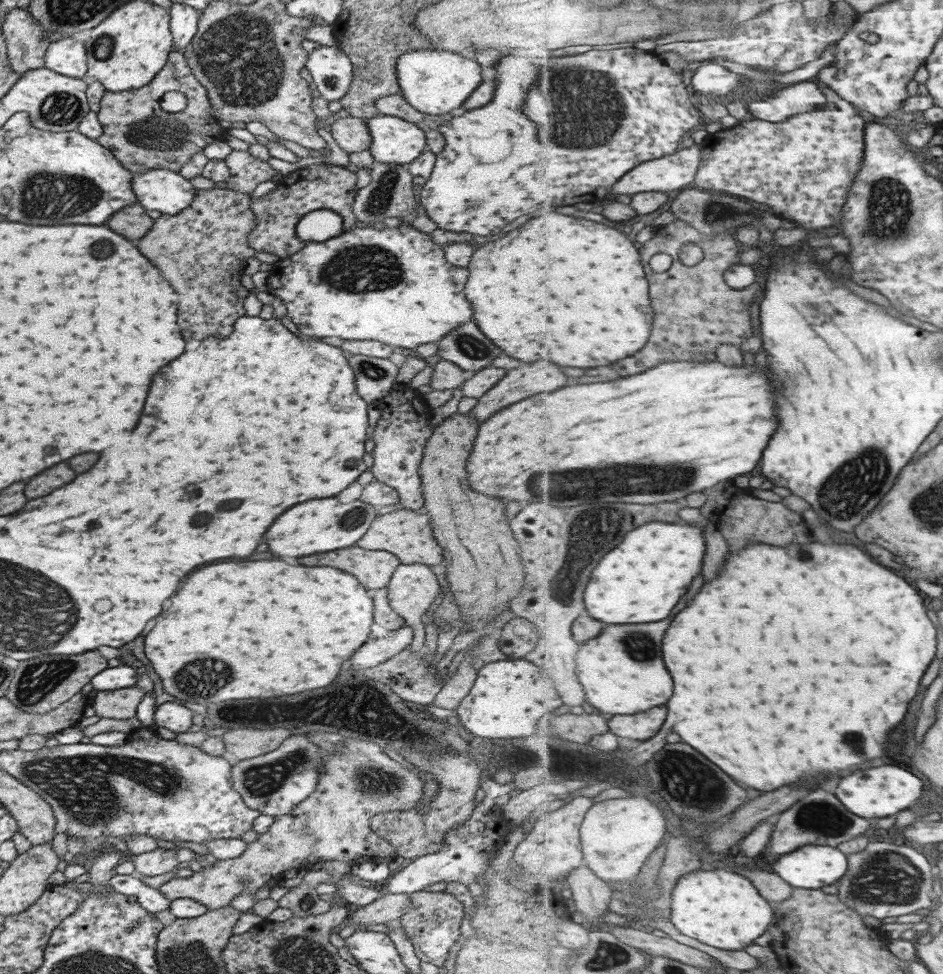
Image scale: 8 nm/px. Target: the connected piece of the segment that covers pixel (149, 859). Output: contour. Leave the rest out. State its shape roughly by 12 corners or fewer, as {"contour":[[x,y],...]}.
{"contour":[[155,847],[135,855],[136,875],[171,872],[193,853],[187,849]]}

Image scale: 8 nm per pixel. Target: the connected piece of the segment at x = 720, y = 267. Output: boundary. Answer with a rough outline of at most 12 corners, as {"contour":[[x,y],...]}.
{"contour":[[681,219],[641,250],[647,272],[653,336],[611,364],[627,378],[695,362],[753,336],[725,272],[746,248]]}

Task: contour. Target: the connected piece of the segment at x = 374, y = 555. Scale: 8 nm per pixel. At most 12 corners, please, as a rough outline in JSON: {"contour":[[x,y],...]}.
{"contour":[[357,546],[299,558],[341,568],[365,588],[383,588],[400,562]]}

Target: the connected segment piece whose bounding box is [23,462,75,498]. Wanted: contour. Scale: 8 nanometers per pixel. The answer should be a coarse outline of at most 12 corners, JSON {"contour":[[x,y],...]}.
{"contour":[[59,462],[33,476],[23,494],[37,498],[73,480],[75,474]]}

